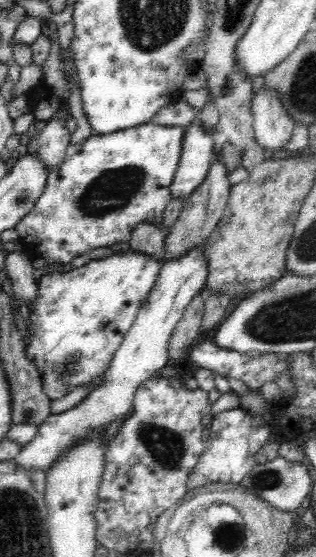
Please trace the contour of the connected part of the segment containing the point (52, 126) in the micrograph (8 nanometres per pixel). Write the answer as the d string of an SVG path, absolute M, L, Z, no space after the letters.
M61 101L60 107L47 119L38 135L39 157L47 170L61 164L66 155L72 134L65 125L69 117L72 117L69 106L66 101Z

